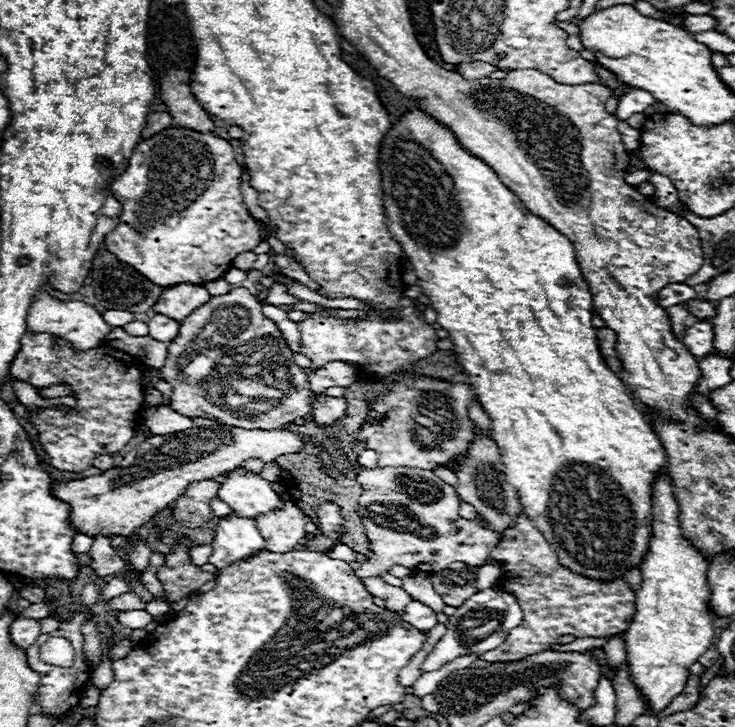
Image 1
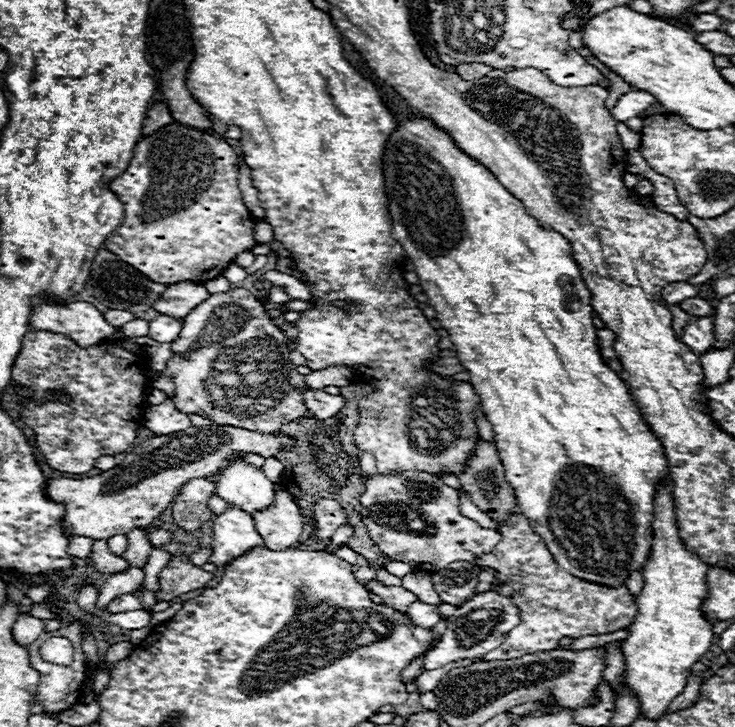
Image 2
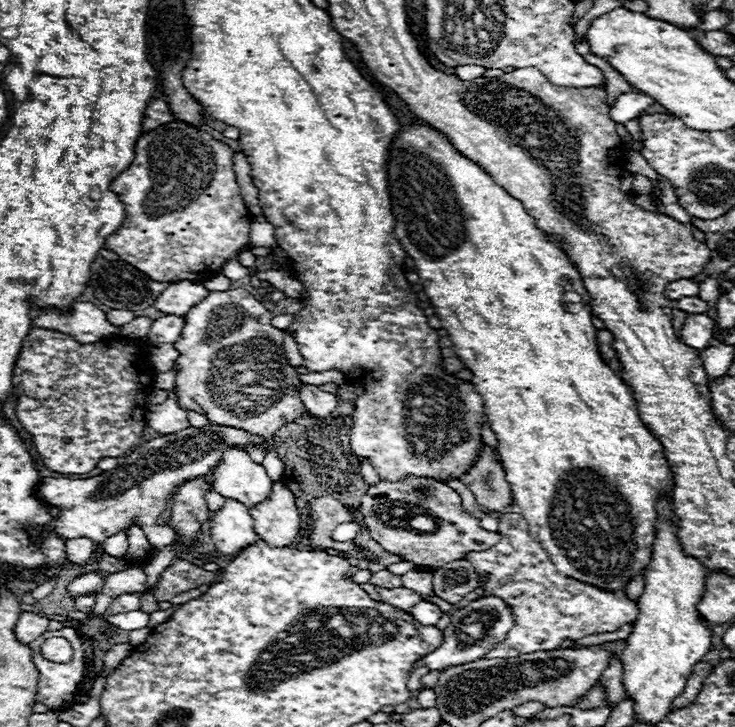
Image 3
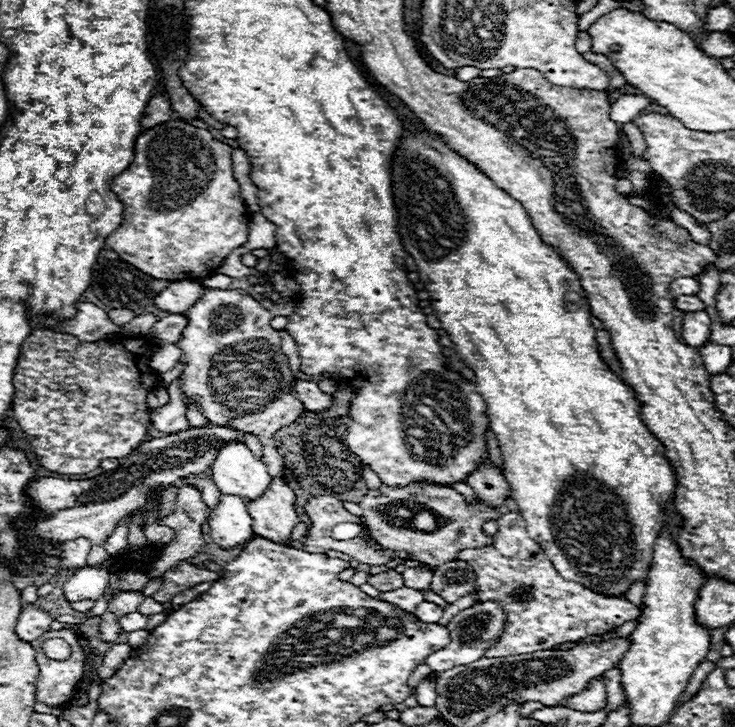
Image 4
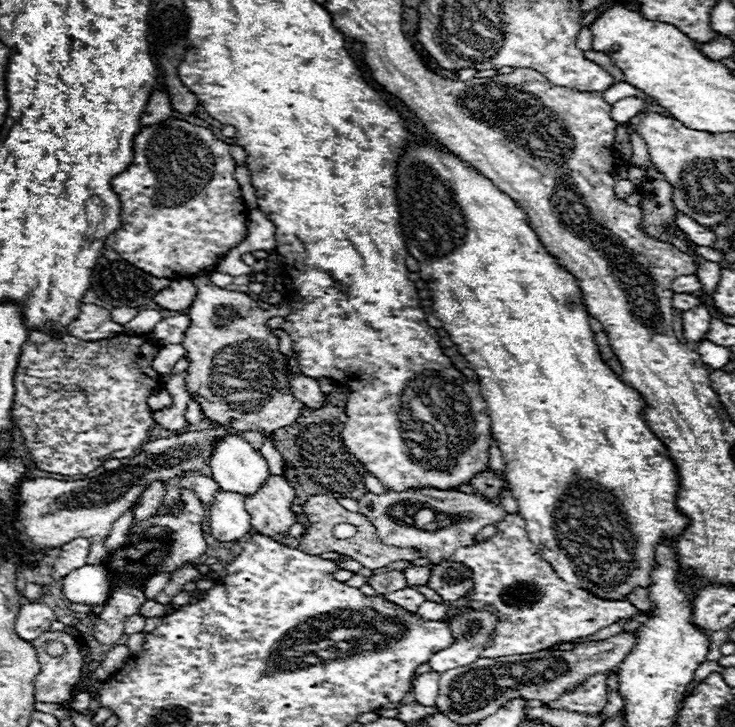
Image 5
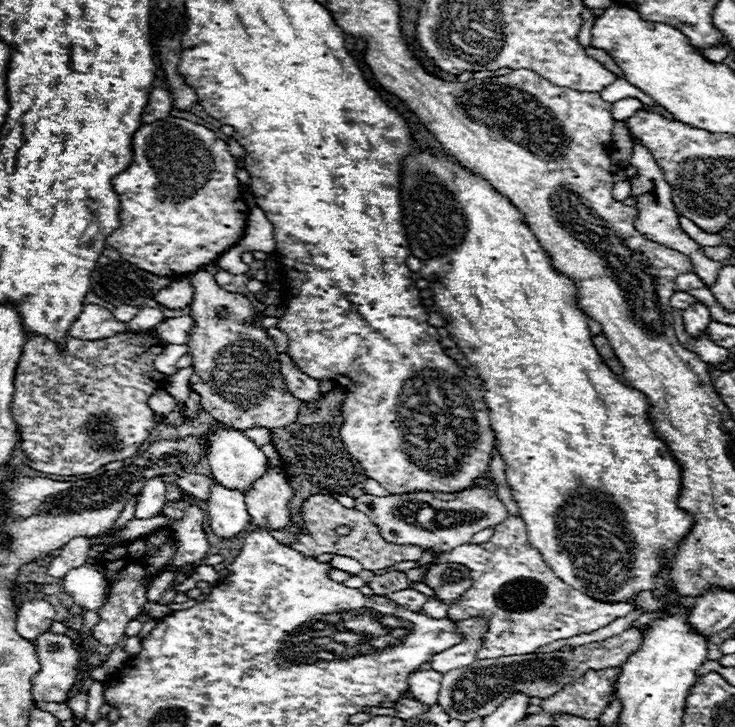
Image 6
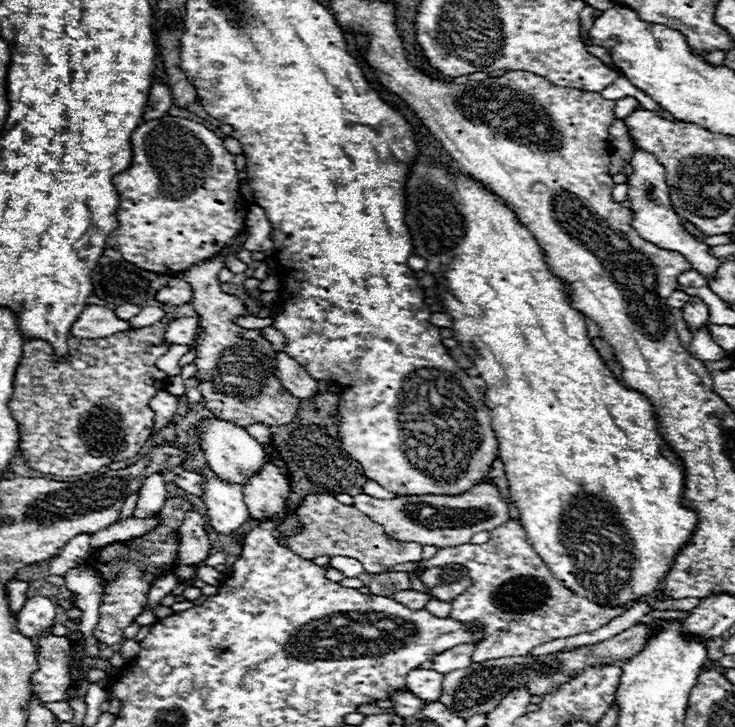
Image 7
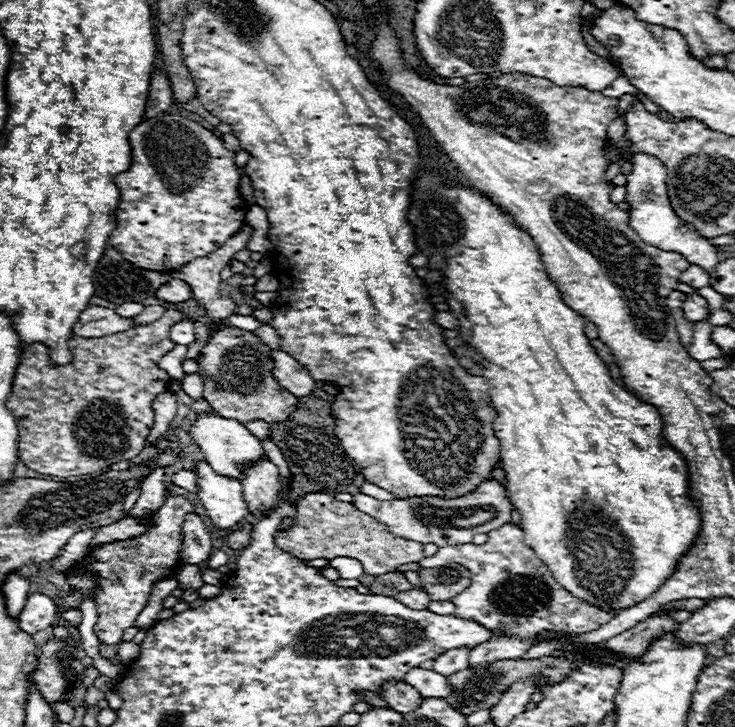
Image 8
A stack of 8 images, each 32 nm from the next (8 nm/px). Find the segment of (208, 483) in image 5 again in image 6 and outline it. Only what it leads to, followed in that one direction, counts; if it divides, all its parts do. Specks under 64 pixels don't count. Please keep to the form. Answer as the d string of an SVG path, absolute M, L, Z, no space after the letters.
M182 474L178 478L178 486L190 494L194 494L196 498L200 500L208 500L210 498L210 490L212 490L212 480L208 476L202 476L202 474Z

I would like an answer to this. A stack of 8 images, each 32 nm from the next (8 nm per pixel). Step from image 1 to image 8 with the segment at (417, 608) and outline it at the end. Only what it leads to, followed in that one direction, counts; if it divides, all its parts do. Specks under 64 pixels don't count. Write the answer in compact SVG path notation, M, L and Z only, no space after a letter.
M430 602L428 604L428 610L430 612L434 612L434 614L438 614L438 616L448 616L448 614L452 614L454 612L454 604L452 602Z

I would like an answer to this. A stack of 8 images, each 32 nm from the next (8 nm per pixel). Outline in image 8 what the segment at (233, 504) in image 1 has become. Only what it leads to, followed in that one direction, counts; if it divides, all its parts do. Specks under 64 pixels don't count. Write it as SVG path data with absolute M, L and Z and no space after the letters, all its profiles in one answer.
M202 414L194 422L194 426L190 428L190 434L196 440L198 448L204 452L204 460L212 466L214 472L220 472L222 476L230 476L230 478L240 480L242 470L248 464L256 464L264 458L264 450L262 450L260 440L256 436L252 436L246 430L246 426L236 424L236 420L224 420L216 414Z

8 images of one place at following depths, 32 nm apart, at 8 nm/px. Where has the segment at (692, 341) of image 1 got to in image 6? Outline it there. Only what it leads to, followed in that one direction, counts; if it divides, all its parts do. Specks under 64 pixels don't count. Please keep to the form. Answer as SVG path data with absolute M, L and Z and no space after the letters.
M702 302L694 304L692 308L686 308L686 310L682 312L682 318L684 318L684 330L686 330L686 334L688 334L692 340L698 338L702 332L708 330L710 312L708 312L708 308L706 308Z

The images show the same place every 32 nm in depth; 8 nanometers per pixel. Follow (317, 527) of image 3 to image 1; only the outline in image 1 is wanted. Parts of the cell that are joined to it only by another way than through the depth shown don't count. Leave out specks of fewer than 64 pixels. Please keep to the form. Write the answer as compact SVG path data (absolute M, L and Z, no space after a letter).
M322 504L318 510L318 522L322 532L332 532L336 526L340 526L342 516L338 512L336 504Z

